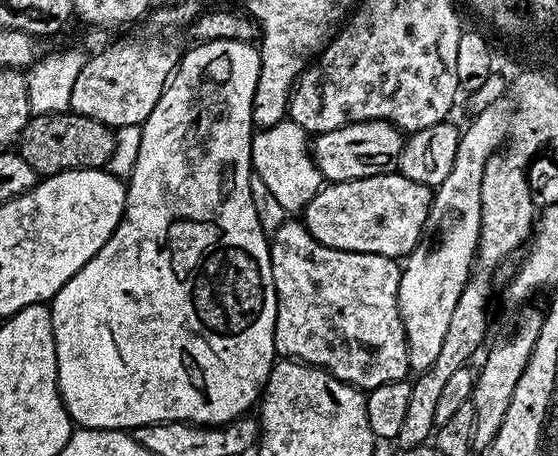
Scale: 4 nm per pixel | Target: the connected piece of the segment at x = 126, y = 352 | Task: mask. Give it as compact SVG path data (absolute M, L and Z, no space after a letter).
M210 40L195 43L187 56L179 59L170 83L160 94L156 110L140 125L139 153L135 168L128 179L126 189L126 212L116 226L112 238L100 246L100 250L78 273L68 281L48 307L52 318L54 335L54 362L58 377L58 392L66 413L75 425L83 428L117 428L133 430L142 424L184 420L199 426L217 426L247 415L250 407L259 403L262 389L270 369L276 363L274 350L274 327L278 299L272 282L270 240L262 232L257 220L249 189L250 142L256 131L252 118L252 98L256 94L262 57L253 43L232 40Z

